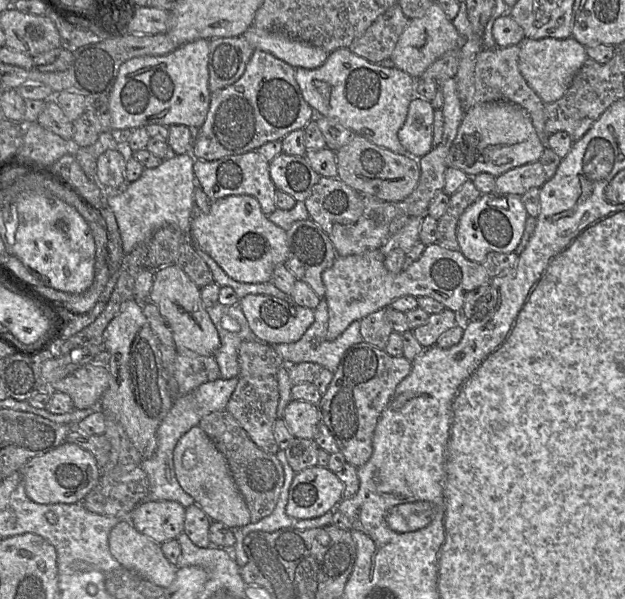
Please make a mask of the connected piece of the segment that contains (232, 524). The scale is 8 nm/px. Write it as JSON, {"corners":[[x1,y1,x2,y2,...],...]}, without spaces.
{"corners":[[199,425,193,426,177,441,173,450,173,466,181,488,212,521,221,522,229,528,242,527,251,522,249,509,233,480,225,456]]}

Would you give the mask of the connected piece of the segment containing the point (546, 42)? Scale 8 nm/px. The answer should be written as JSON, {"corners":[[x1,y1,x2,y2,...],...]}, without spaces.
{"corners":[[525,38,520,44,518,68,534,92,547,104,560,99,587,59,586,47,575,38]]}

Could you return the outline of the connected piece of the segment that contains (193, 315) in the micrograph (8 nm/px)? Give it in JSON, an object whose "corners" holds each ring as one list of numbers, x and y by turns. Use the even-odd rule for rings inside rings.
{"corners":[[170,264,154,271,153,285,148,298,169,324,177,353,190,357,197,354,214,356,220,346,217,329,202,303,200,289,176,264]]}

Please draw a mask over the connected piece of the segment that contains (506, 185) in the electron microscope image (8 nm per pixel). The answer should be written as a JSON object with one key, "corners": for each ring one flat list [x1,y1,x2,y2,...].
{"corners":[[540,161,508,170,496,177,495,193,522,196,531,188,541,188,547,181]]}

